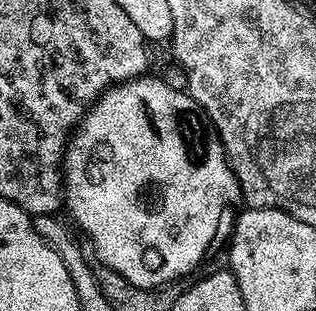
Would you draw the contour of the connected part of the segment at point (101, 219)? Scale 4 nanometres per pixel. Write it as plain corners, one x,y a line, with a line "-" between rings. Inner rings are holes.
140,80
133,84
115,89
105,95
101,102
89,111
82,121
82,127
75,133
64,160
64,190
66,193
66,212
72,215
71,223
81,228
88,235
92,248
96,251
96,260
104,264
110,270
114,270
126,278
136,288
145,290
160,290
163,284
172,284
183,276
188,276
204,260
208,247
216,240
216,231
228,212
228,207
235,200
241,199
240,183
232,173
232,166
228,162
228,156
224,153
224,143
220,141
220,135
216,128
208,121
208,117
195,107
191,99
179,96
168,84
160,80
146,82

